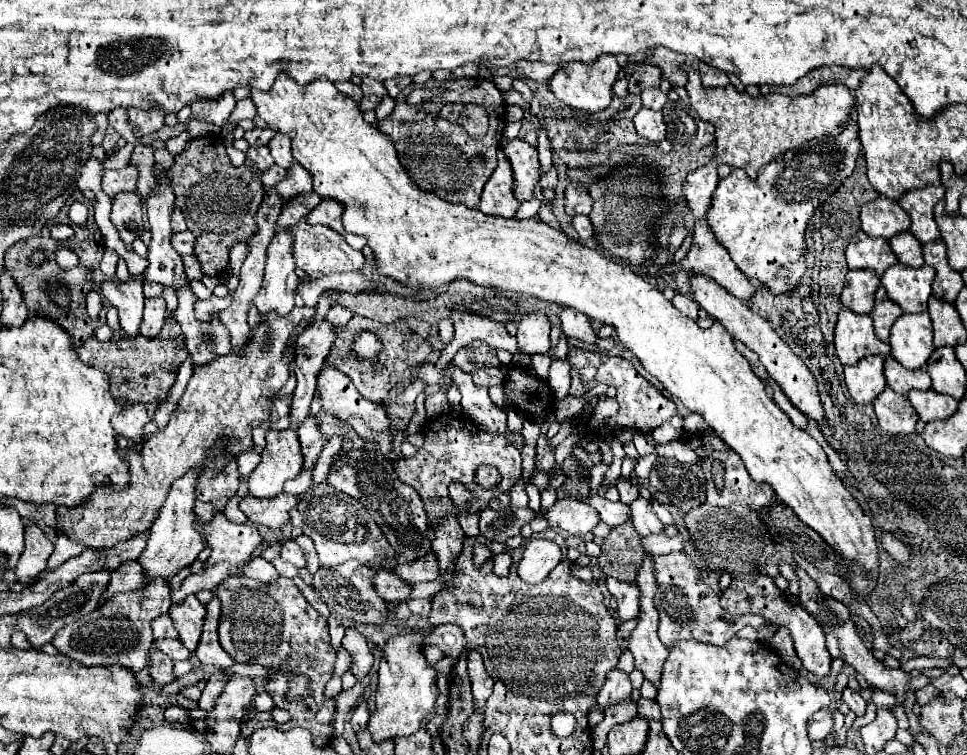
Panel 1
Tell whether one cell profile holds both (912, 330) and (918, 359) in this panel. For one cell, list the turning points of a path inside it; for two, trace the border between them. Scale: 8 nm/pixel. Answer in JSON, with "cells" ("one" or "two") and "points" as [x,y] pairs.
{"cells":"one","points":[[915,345]]}

